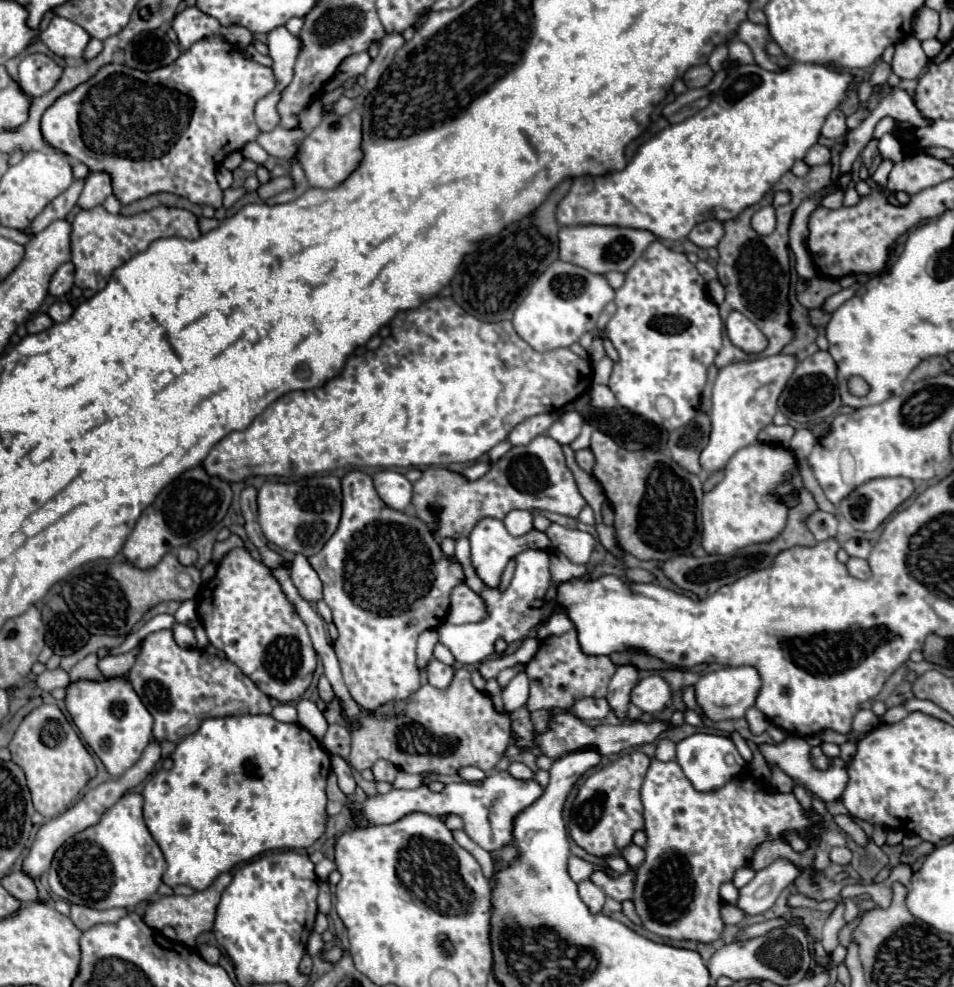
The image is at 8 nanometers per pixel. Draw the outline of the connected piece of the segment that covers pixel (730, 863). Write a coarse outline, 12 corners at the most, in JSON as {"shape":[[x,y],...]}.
{"shape":[[677,761],[641,785],[635,911],[721,937],[719,887],[823,817],[751,773],[697,791]]}

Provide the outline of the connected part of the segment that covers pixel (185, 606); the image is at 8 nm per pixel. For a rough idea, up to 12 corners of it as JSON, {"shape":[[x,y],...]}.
{"shape":[[195,600],[182,602],[174,615],[176,623],[197,619]]}

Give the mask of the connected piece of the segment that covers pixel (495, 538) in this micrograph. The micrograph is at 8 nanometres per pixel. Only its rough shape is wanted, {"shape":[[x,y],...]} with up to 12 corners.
{"shape":[[483,517],[469,535],[471,561],[487,587],[499,587],[513,555],[551,549],[545,533],[511,537]]}

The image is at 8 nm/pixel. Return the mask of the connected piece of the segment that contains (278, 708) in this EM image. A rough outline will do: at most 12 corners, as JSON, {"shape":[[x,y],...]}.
{"shape":[[291,703],[275,705],[271,715],[283,723],[297,721],[297,709]]}

